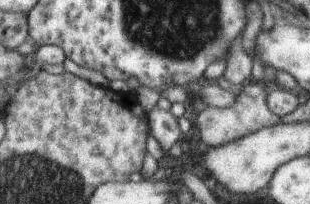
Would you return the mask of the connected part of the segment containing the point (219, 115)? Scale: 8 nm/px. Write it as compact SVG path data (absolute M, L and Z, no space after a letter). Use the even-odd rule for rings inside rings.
M245 82L240 93L236 93L235 103L231 107L206 106L203 111L200 111L197 115L197 127L202 137L201 145L209 145L209 148L219 147L219 145L241 139L264 127L279 125L281 118L271 113L267 105L269 87L265 82L253 84Z

